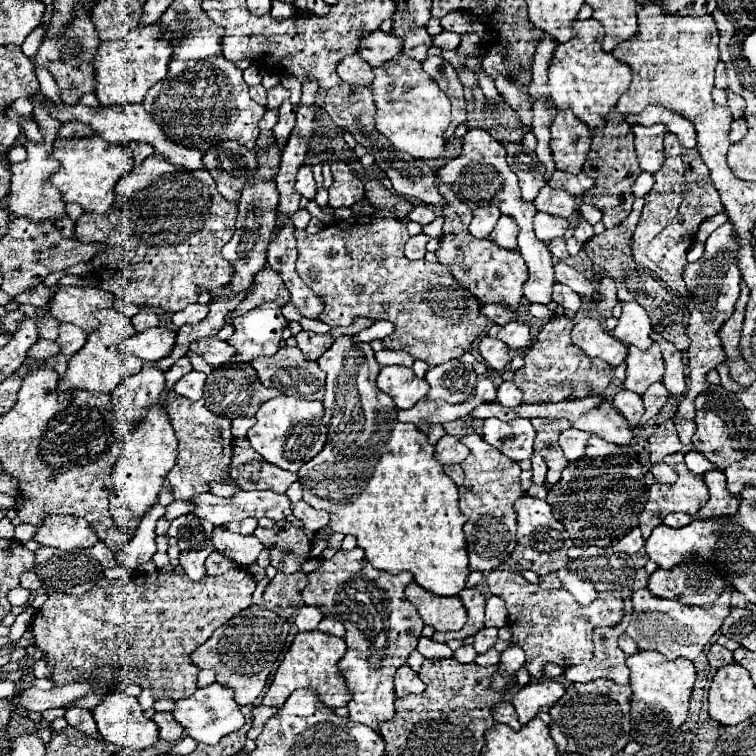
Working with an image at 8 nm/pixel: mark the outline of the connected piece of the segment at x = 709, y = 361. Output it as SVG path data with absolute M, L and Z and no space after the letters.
M724 223L720 229L716 229L708 237L704 255L696 263L686 263L686 267L684 267L684 283L690 291L690 297L688 297L688 305L690 305L688 337L692 339L692 343L686 351L688 353L688 369L690 369L690 385L688 385L688 391L674 413L674 419L694 421L694 417L696 417L694 399L710 385L708 373L712 369L716 369L716 365L726 361L718 331L720 331L722 323L726 323L726 319L730 319L730 315L734 313L734 303L740 295L738 283L742 277L740 277L740 269L736 265L736 251L738 251L738 243L734 239L734 229L730 227L730 223Z

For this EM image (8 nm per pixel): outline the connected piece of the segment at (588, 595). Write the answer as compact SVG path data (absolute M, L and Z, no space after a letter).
M564 567L564 569L558 569L556 571L556 575L558 575L558 579L562 581L562 587L564 589L568 589L574 597L576 597L576 601L580 603L580 605L590 605L596 597L598 597L598 593L596 593L596 589L594 589L594 585L590 585L586 579L582 579L582 577L578 577L574 571L570 571L568 567Z

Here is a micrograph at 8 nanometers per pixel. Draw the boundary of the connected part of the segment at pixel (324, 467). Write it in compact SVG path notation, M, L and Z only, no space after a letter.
M350 335L338 337L318 359L318 365L328 373L322 399L326 409L322 421L328 427L328 441L320 455L298 471L304 501L314 509L326 509L330 513L330 533L354 535L358 547L366 551L366 559L376 569L388 573L408 571L426 591L456 597L466 587L470 575L466 537L462 531L466 515L458 509L458 487L434 459L434 447L428 443L426 435L414 425L396 419L394 401L376 387L380 365L368 343L356 343Z

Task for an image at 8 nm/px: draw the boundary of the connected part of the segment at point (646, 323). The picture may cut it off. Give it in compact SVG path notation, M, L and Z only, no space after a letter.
M634 301L622 303L622 317L614 329L614 337L618 337L626 345L636 345L638 349L650 349L650 317L648 313Z

